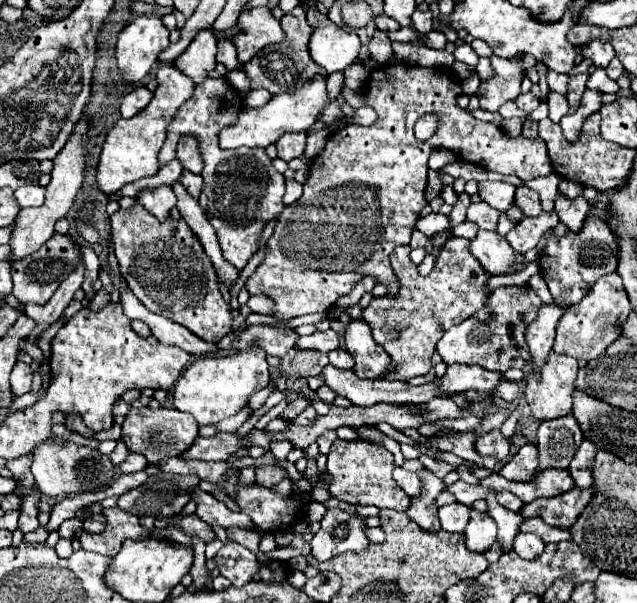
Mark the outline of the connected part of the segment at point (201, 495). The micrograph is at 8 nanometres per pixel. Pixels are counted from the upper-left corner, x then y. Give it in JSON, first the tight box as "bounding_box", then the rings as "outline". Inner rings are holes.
{"bounding_box":[191,486,255,528],"outline":[[[199,486],[191,488],[191,498],[197,504],[197,516],[201,520],[205,520],[207,524],[219,524],[223,528],[229,526],[241,526],[241,528],[255,528],[251,518],[247,518],[247,514],[243,512],[231,512],[223,502],[219,502],[213,494],[203,492]]]}

